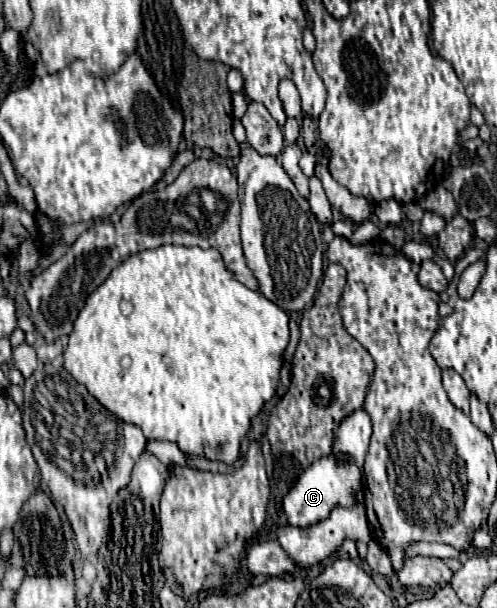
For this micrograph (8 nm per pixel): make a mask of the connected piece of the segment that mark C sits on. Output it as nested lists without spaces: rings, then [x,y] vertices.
[[[323,456],[315,460],[297,480],[297,484],[289,490],[289,494],[283,498],[283,510],[287,514],[287,522],[291,526],[311,526],[321,520],[325,520],[333,508],[337,506],[353,506],[357,504],[357,492],[361,490],[363,480],[363,468],[355,466],[349,456]]]

